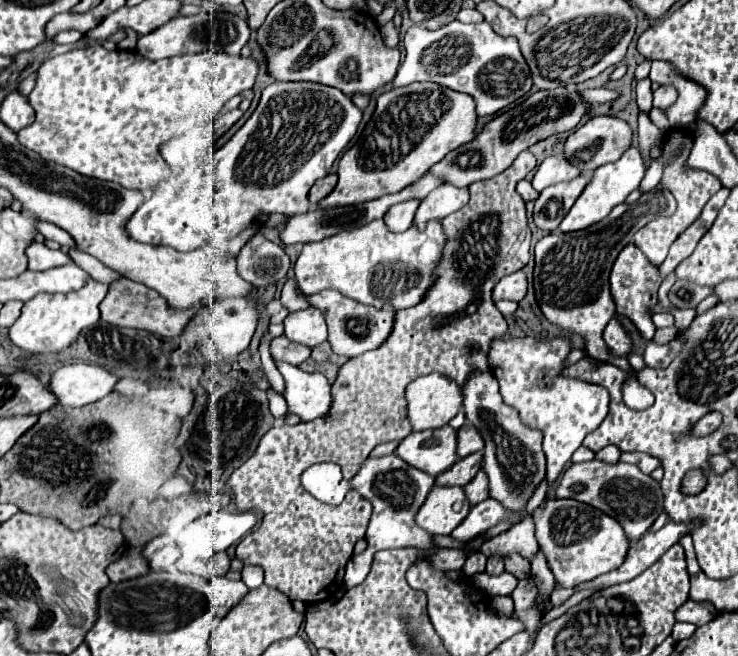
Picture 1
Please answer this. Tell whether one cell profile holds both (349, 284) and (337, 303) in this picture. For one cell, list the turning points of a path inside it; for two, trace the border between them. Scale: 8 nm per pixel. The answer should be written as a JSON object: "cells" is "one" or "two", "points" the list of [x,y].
{"cells":"two","points":[[307,296],[317,294],[322,290],[334,289],[339,290],[344,296],[349,296],[368,306],[380,309],[385,305],[392,305],[397,311]]}

